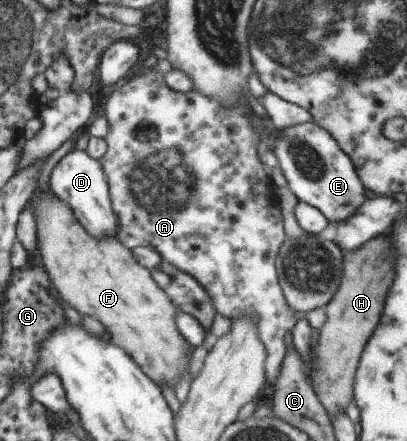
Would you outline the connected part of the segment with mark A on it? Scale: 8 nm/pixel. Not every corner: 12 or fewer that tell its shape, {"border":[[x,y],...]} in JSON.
{"border":[[156,69],[105,103],[118,240],[255,317],[297,318],[251,111]]}

